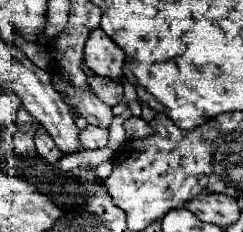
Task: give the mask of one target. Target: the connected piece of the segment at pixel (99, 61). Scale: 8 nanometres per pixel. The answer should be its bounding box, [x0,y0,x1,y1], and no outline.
[85,28,125,78]

